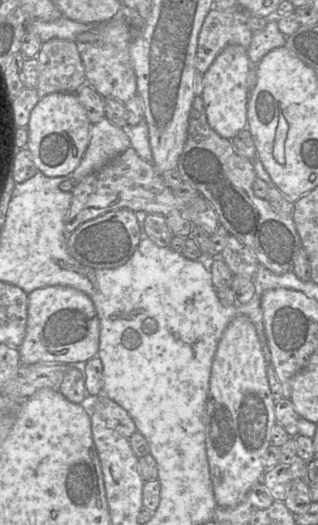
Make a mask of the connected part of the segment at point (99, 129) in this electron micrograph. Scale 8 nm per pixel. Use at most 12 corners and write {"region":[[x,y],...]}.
{"region":[[106,117],[71,178],[79,182],[131,147],[128,130]]}

